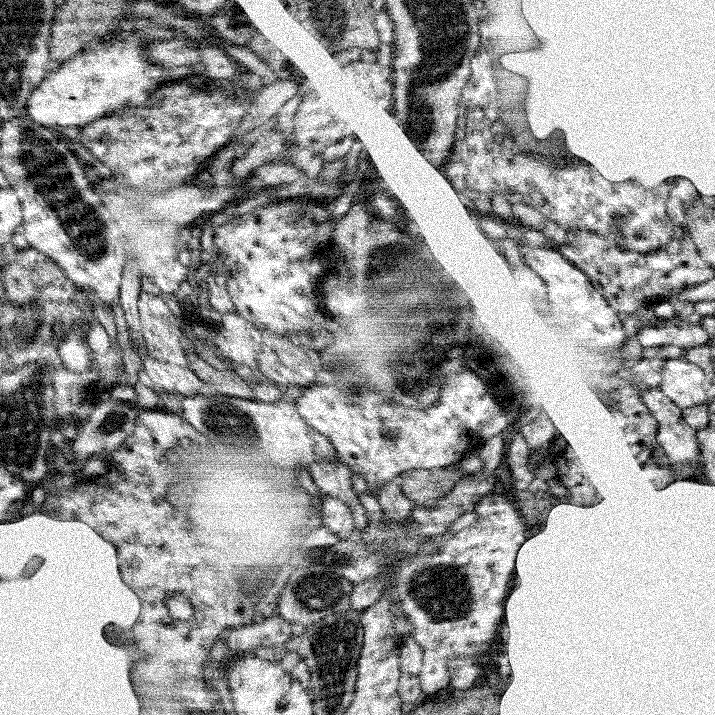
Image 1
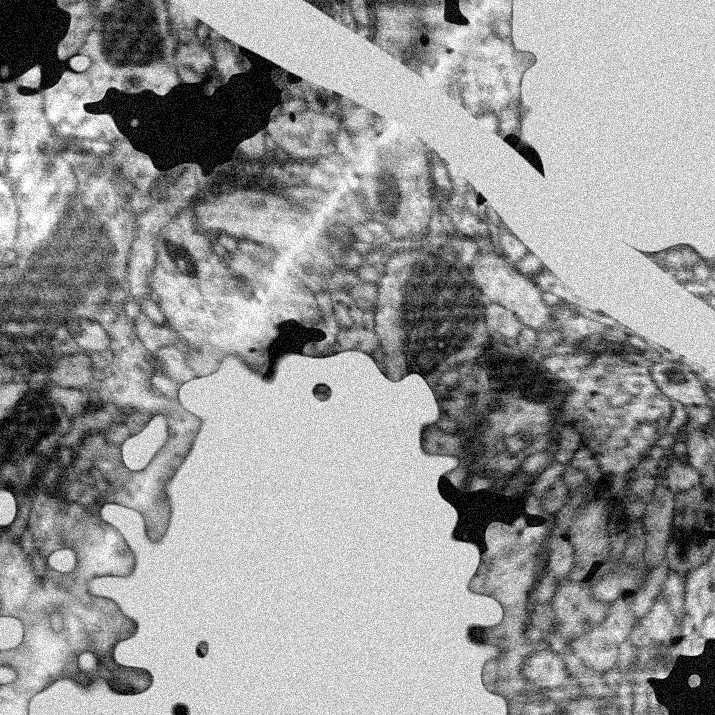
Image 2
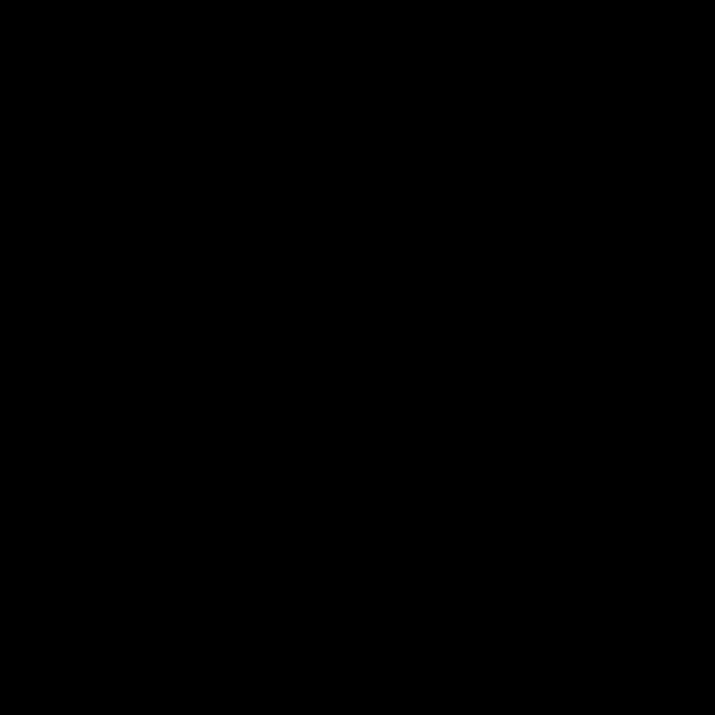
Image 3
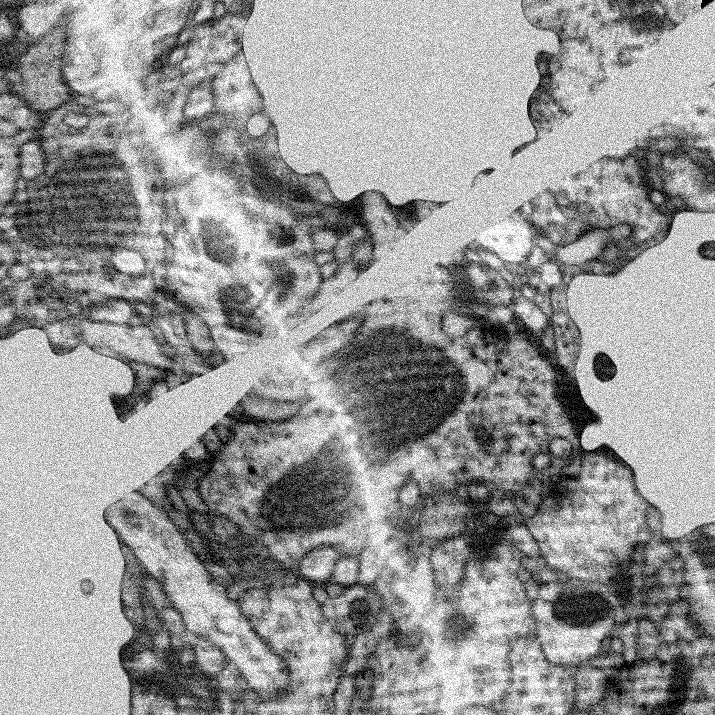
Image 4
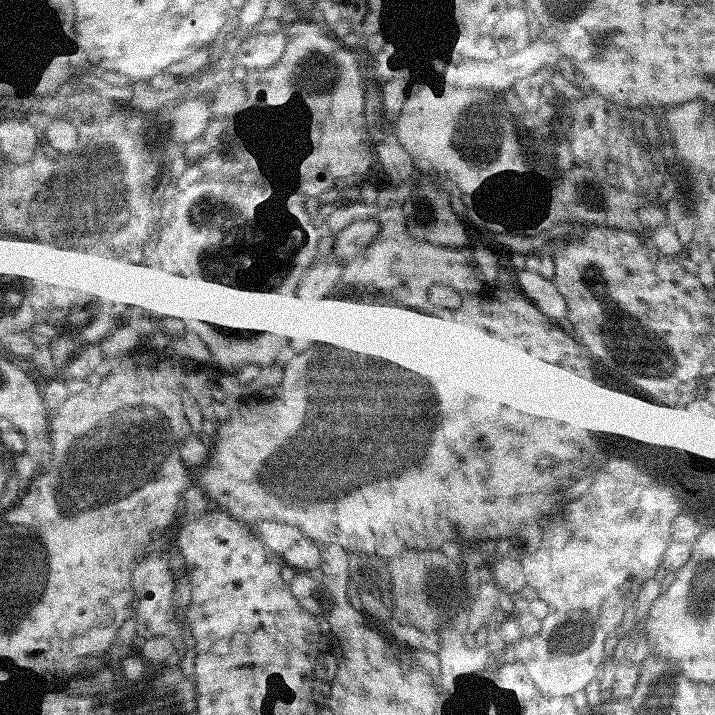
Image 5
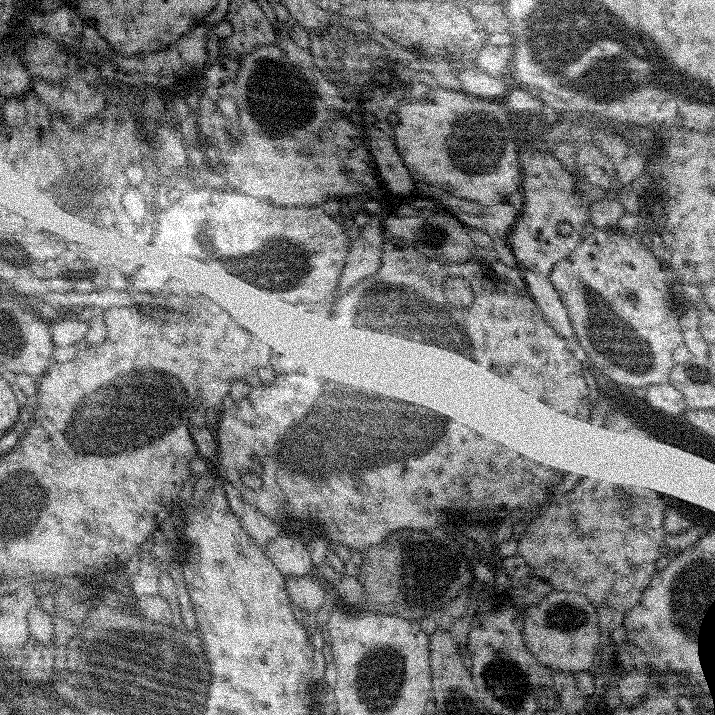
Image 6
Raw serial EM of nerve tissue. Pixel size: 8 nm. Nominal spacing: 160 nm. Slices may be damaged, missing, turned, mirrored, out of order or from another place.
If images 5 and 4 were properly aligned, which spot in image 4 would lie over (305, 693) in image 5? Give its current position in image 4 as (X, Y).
(338, 711)

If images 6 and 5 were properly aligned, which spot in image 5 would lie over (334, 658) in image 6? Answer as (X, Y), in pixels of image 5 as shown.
(338, 652)

